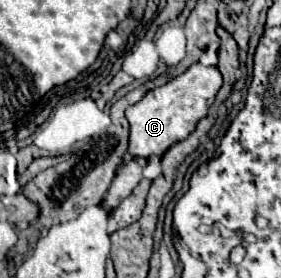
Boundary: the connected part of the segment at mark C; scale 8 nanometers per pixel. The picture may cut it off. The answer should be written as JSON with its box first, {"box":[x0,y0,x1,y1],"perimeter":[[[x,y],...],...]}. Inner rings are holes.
{"box":[127,63,223,157],"perimeter":[[[201,63],[191,65],[183,75],[171,79],[163,87],[151,89],[139,103],[127,109],[129,131],[129,153],[133,157],[161,157],[171,145],[185,141],[207,115],[219,87],[223,85],[217,67],[205,67]]]}

